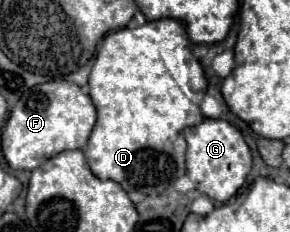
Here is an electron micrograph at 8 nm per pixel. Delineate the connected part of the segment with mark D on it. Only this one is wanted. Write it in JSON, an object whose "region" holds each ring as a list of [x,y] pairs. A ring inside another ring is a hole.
{"region":[[[159,19],[135,29],[125,27],[109,33],[103,39],[89,75],[89,95],[97,107],[97,123],[85,149],[87,163],[99,179],[117,181],[125,191],[159,195],[171,189],[173,183],[185,175],[187,143],[183,129],[189,125],[199,125],[203,121],[199,105],[203,101],[207,85],[200,62],[195,59],[195,55],[191,55],[193,53],[187,31],[175,19]]]}

